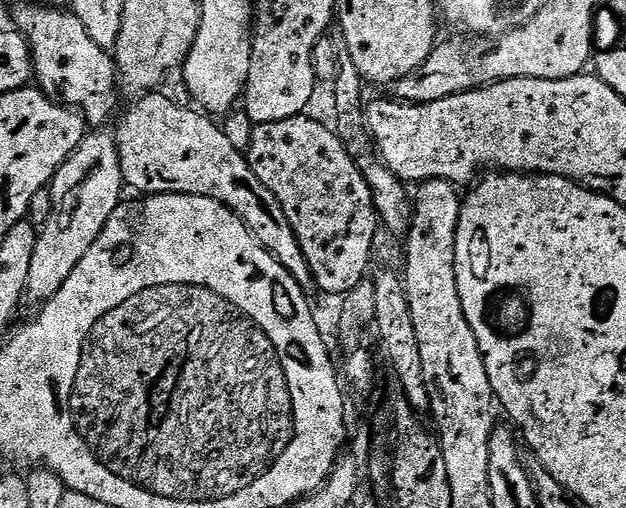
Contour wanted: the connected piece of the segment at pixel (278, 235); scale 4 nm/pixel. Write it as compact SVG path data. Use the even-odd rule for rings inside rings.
M149 93L137 98L133 102L136 104L121 117L120 128L115 128L125 184L145 196L201 195L226 205L300 284L311 284L312 270L282 205L258 181L245 152L230 145L219 122L199 110L179 107L174 100L160 94Z

